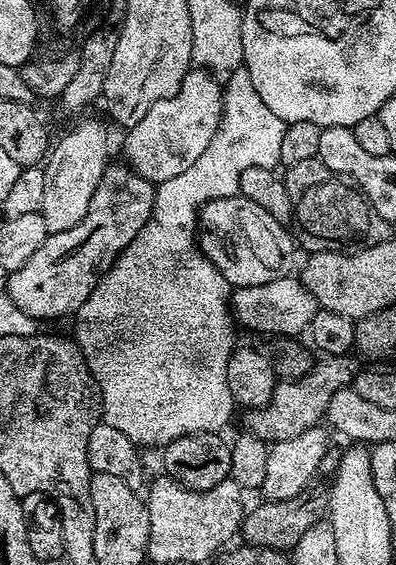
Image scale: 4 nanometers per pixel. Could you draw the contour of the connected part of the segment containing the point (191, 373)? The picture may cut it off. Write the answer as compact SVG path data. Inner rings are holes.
M244 65L237 67L232 74L226 75L222 92L223 118L219 122L219 127L209 144L209 148L205 148L205 152L201 152L200 158L190 168L185 168L185 172L181 172L181 176L173 176L173 180L165 180L156 185L153 212L151 218L145 224L145 228L141 228L141 232L137 232L135 239L120 252L119 259L112 266L106 267L105 273L96 282L89 300L85 300L85 304L81 304L81 308L77 311L77 319L79 318L77 345L83 352L87 369L91 371L94 385L97 387L98 397L101 399L102 421L109 423L113 428L117 428L117 432L125 432L125 436L129 436L131 442L140 444L145 448L146 446L162 448L168 442L177 440L181 436L189 436L197 432L218 434L224 429L222 426L230 420L231 413L237 410L237 403L233 392L229 392L229 380L227 379L227 361L237 342L237 339L231 335L233 315L229 305L229 287L225 276L221 276L218 268L203 255L203 251L199 248L197 241L199 209L209 200L236 197L239 194L241 172L245 172L245 168L256 166L266 170L275 170L279 166L281 136L285 123L277 116L273 116L273 112L269 112L269 104L265 104L265 100L261 100L261 96L257 96L257 88L253 88L253 80Z

